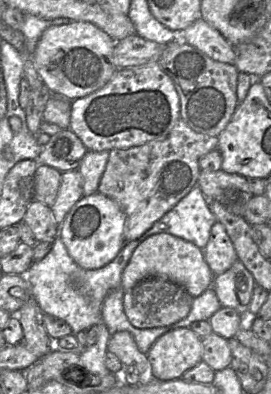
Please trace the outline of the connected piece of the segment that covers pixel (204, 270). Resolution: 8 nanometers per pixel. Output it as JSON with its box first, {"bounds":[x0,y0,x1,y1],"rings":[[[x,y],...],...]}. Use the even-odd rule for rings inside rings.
{"bounds":[121,233,214,298],"rings":[[[161,233],[150,236],[134,250],[123,271],[121,289],[128,291],[140,281],[154,276],[169,279],[184,287],[192,297],[196,298],[212,287],[214,275],[204,258],[204,250],[176,236]]]}

